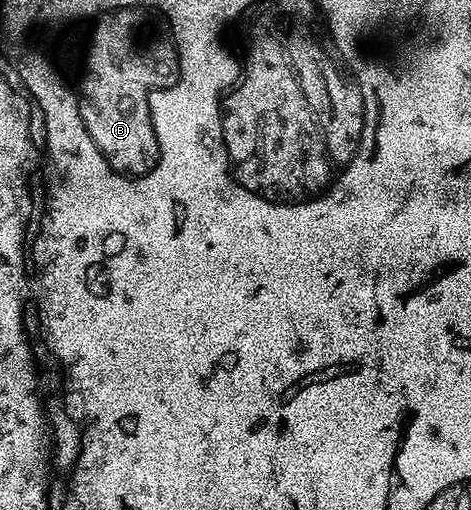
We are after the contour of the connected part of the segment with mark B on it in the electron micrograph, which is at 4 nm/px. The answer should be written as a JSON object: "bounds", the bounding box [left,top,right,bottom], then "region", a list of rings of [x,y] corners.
{"bounds":[80,99,160,179],"region":[[[88,99],[80,109],[86,129],[103,153],[104,160],[117,175],[141,179],[156,168],[160,160],[160,142],[154,133],[152,104],[145,99]]]}

